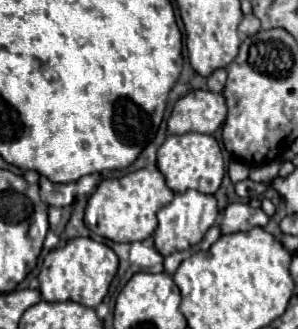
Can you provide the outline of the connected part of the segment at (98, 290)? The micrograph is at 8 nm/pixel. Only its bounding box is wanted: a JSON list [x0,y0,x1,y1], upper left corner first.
[38,238,118,308]

